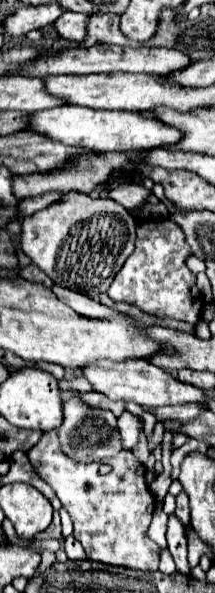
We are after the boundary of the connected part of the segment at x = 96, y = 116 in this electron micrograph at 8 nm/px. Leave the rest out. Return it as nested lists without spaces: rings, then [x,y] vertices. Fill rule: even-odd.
[[[62,105],[46,111],[34,113],[30,117],[30,129],[46,133],[52,141],[60,141],[64,145],[78,145],[92,151],[144,151],[144,149],[168,149],[182,141],[182,133],[158,121],[156,117],[146,117],[142,113],[132,111],[96,111],[90,107],[78,105]]]

